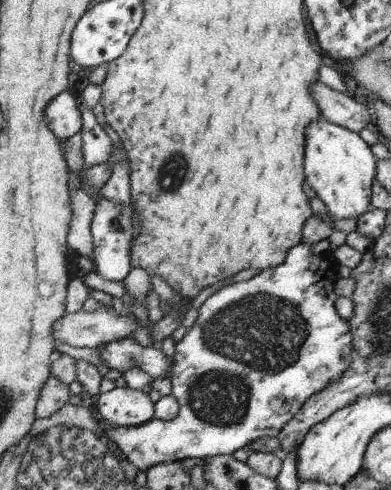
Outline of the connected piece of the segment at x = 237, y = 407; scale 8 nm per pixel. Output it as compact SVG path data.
M303 242L295 247L292 247L286 255L284 263L268 270L261 270L258 275L252 277L250 281L242 281L224 287L220 291L216 291L212 297L208 297L200 310L198 311L198 319L190 329L189 333L184 335L184 338L176 344L176 353L171 369L172 393L171 395L179 404L179 413L174 420L161 421L153 418L150 422L140 426L113 426L105 421L99 423L103 428L103 434L109 440L114 442L118 449L124 455L124 458L136 467L139 472L147 472L153 466L166 464L171 462L182 462L189 458L200 458L202 460L221 454L234 454L237 450L249 446L252 441L260 440L262 437L277 438L280 431L287 425L288 421L300 411L303 404L316 393L322 392L328 385L331 385L350 368L353 361L353 336L349 329L347 320L344 320L337 313L335 302L337 295L333 289L337 280L340 278L338 271L338 263L333 260L329 253L314 255L313 246L304 244Z

